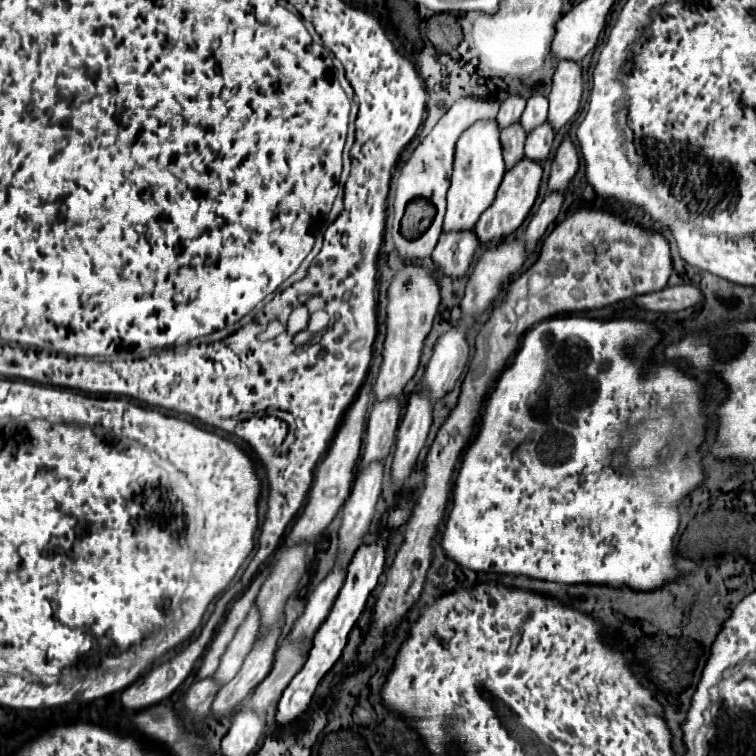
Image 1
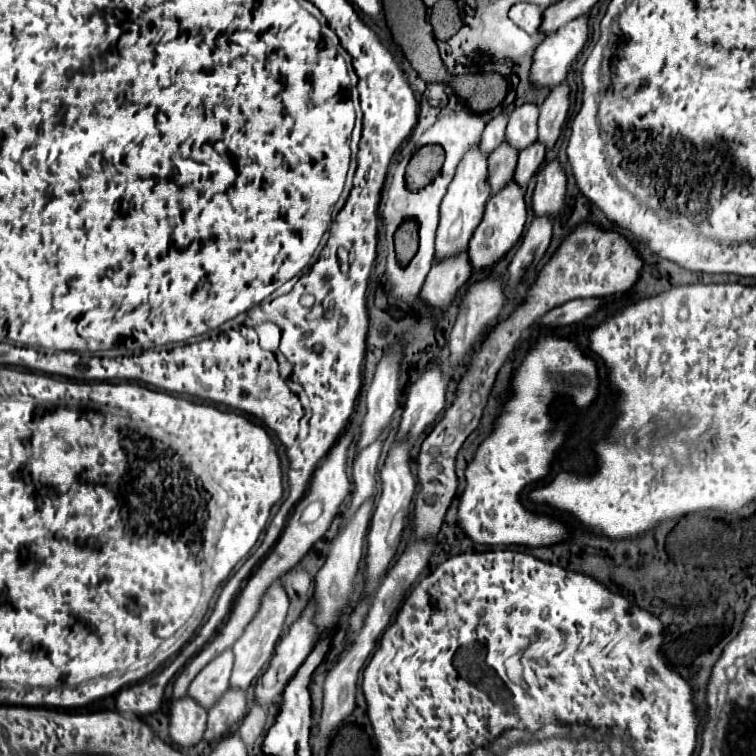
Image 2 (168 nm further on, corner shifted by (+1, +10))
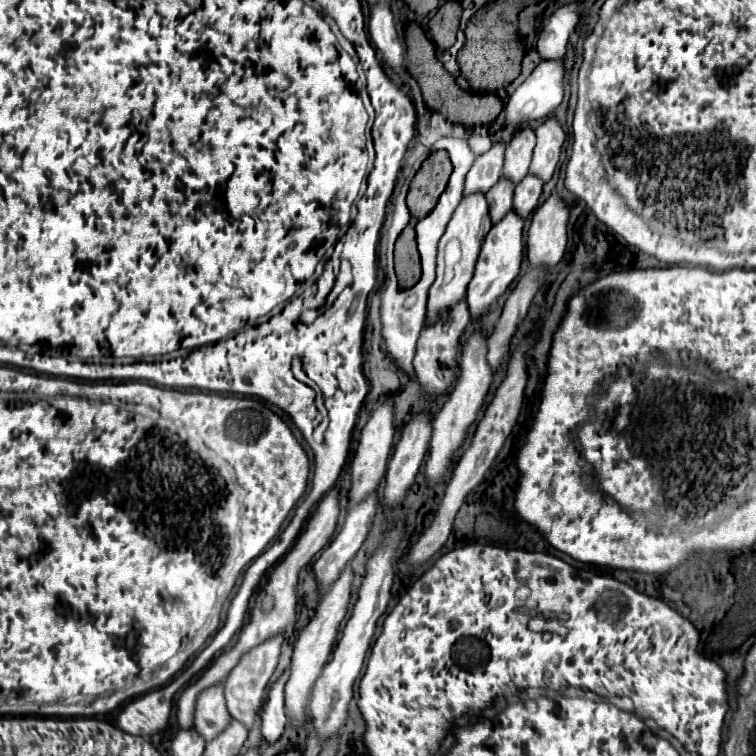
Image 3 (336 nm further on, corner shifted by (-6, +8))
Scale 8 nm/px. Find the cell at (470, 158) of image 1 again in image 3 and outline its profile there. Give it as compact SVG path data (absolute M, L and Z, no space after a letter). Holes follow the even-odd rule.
M474 192L468 196L462 196L444 236L440 238L438 244L438 268L436 268L436 282L430 288L430 296L428 296L428 316L426 316L426 324L436 322L448 308L452 308L464 294L466 294L466 286L472 278L474 272L474 264L478 260L484 236L488 234L488 230L492 228L492 220L488 214L488 202L486 196L482 192Z

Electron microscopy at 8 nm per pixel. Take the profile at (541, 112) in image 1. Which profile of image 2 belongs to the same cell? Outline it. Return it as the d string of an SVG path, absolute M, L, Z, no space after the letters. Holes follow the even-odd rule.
M523 104L515 108L509 116L505 142L519 152L531 146L531 142L537 142L537 114L539 108L533 104Z

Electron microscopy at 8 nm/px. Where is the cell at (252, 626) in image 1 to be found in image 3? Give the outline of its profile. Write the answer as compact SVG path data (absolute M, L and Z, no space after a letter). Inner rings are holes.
M224 682L202 690L196 700L194 726L206 738L206 742L218 736L228 726L228 720L230 714L224 698Z

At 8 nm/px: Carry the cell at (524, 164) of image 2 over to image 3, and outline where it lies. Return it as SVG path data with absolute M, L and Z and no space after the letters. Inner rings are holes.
M534 174L524 176L524 180L520 180L520 184L516 184L514 210L522 218L526 218L538 206L538 198L542 194L542 186L544 186L544 182L538 176L534 176Z

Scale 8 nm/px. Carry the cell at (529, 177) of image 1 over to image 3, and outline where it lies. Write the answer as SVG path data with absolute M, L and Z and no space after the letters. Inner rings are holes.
M510 210L488 232L488 236L486 236L486 240L482 244L482 252L478 256L478 262L476 262L474 276L472 276L472 280L468 284L468 292L466 292L466 302L468 302L472 318L478 318L478 316L486 314L488 308L508 290L508 286L518 276L520 264L522 264L522 250L524 250L522 228L524 228L522 216L516 216L516 212Z

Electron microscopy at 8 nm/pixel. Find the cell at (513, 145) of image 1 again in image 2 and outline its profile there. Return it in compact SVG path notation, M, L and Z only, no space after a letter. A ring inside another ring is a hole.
M501 144L491 156L489 156L489 186L491 196L497 194L501 188L509 184L513 178L513 170L517 166L517 150L513 150L509 144Z

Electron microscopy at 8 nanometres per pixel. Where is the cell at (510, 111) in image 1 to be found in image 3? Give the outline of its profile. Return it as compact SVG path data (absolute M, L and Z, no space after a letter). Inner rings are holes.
M494 142L492 148L484 154L480 154L470 168L466 176L466 188L464 194L472 192L488 192L496 180L502 176L502 164L504 164L504 142Z

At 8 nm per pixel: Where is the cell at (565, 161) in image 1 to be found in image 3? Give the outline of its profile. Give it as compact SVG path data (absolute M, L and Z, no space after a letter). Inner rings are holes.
M556 192L536 208L528 230L528 260L532 266L552 268L562 260L568 218L568 204Z

